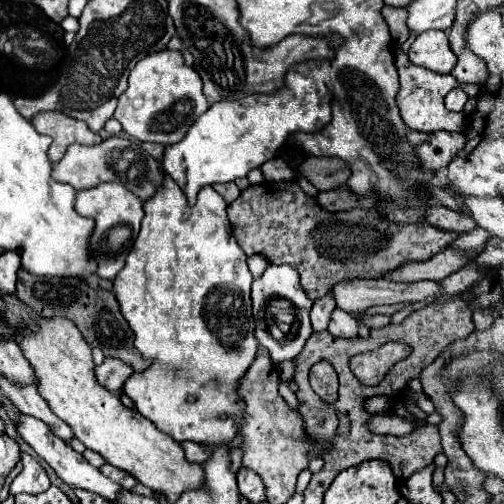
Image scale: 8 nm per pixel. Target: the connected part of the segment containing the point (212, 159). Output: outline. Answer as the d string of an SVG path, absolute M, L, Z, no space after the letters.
M327 59L293 67L285 81L285 89L273 95L247 95L241 101L221 101L211 105L179 143L165 147L163 171L183 187L191 203L195 203L201 187L247 177L251 169L273 159L277 149L293 131L313 133L329 123L331 93L327 89Z

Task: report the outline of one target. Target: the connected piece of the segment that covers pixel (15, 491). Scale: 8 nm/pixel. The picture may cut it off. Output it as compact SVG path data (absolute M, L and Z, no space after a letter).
M23 453L21 457L23 461L23 469L21 473L11 481L9 493L11 495L19 495L19 493L43 493L45 489L49 489L49 477L45 473L45 469L27 453Z

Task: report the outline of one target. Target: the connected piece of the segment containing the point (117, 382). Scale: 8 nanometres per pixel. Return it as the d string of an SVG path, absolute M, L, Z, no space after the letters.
M105 359L99 367L95 367L95 377L99 381L99 385L103 385L109 391L119 391L123 387L123 383L131 377L133 369L125 363L121 363L119 359Z

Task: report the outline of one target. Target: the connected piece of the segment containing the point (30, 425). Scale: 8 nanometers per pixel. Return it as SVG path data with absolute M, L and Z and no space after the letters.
M19 413L19 417L17 417L15 423L17 423L17 433L23 437L23 441L29 443L29 445L35 449L35 453L37 453L39 457L43 457L67 485L71 485L71 487L81 487L81 489L87 489L87 491L93 491L93 493L103 495L105 499L109 499L109 501L115 503L117 491L119 491L121 487L119 487L117 483L113 483L111 479L107 479L105 475L101 475L99 469L95 469L93 465L89 465L89 461L87 461L81 453L77 453L67 441L55 437L55 435L49 431L49 427L47 427L41 419L35 419L35 417L31 417L31 415Z

